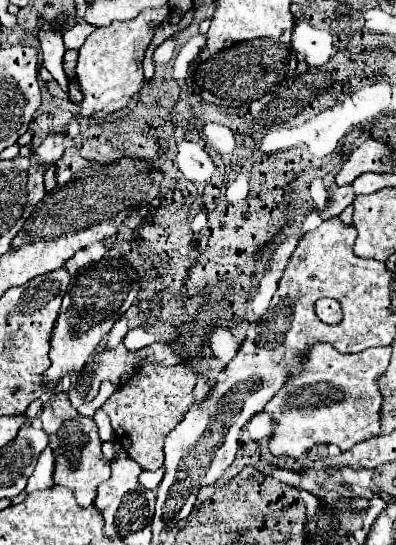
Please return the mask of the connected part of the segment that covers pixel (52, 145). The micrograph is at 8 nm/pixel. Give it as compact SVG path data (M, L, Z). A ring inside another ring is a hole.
M68 124L65 125L62 133L55 133L49 135L39 147L37 147L37 165L53 165L55 159L59 159L63 155L63 145L64 134L67 132Z

